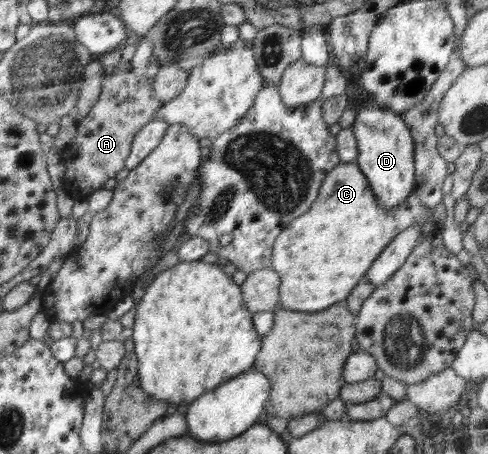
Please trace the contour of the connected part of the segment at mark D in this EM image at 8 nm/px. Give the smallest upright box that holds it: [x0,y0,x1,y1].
[353,102,415,209]

